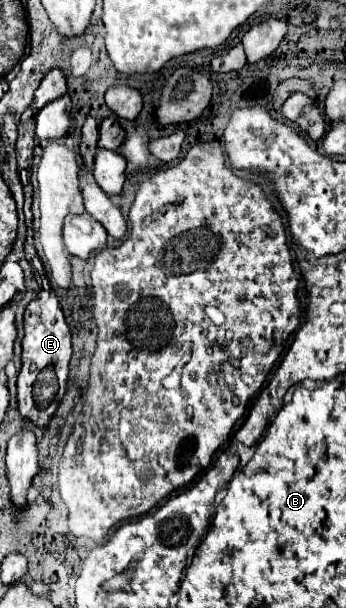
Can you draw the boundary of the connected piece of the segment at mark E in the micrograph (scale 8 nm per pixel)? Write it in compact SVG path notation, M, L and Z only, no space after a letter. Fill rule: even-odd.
M41 289L27 305L25 309L25 337L23 337L23 353L21 353L21 361L23 367L19 371L17 377L17 403L19 403L19 411L23 417L31 419L33 423L37 423L39 427L45 427L57 407L57 401L61 399L65 387L67 387L67 373L69 373L69 359L71 359L71 331L69 325L63 319L63 311L59 305L59 299L55 295L53 289ZM53 365L57 371L57 379L59 379L59 393L57 393L57 401L53 401L49 407L39 409L33 403L33 395L31 395L31 387L33 381L37 377L37 371L41 371L43 367Z

